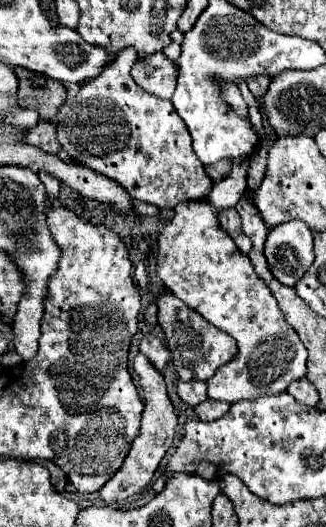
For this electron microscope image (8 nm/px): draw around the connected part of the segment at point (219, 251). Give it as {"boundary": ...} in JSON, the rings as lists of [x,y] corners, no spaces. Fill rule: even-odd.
{"boundary":[[[249,158],[233,160],[231,174],[213,186],[209,200],[183,202],[175,206],[175,216],[171,224],[163,228],[163,232],[159,234],[159,254],[157,254],[157,276],[161,278],[165,288],[169,292],[175,292],[179,300],[183,300],[195,312],[199,312],[209,324],[233,336],[239,346],[237,356],[229,364],[221,366],[211,380],[207,380],[209,398],[225,400],[229,404],[243,400],[243,398],[251,400],[251,398],[259,398],[267,394],[285,392],[293,380],[299,380],[305,376],[305,362],[307,362],[307,348],[299,340],[293,326],[287,324],[285,316],[281,314],[277,306],[275,296],[271,296],[263,280],[255,276],[251,260],[239,252],[239,248],[233,244],[233,238],[221,230],[219,220],[217,220],[219,210],[235,206],[241,200],[247,188],[247,170],[249,170]]]}

